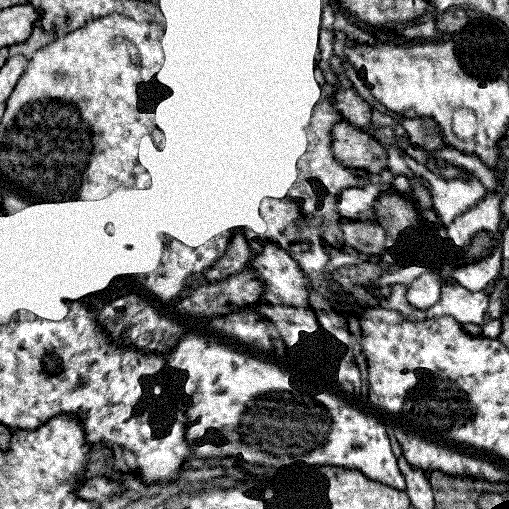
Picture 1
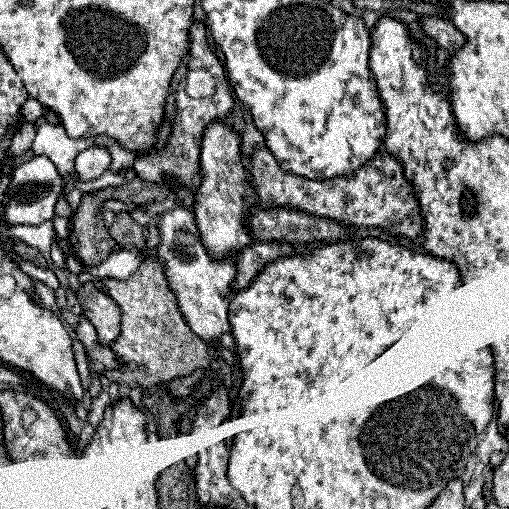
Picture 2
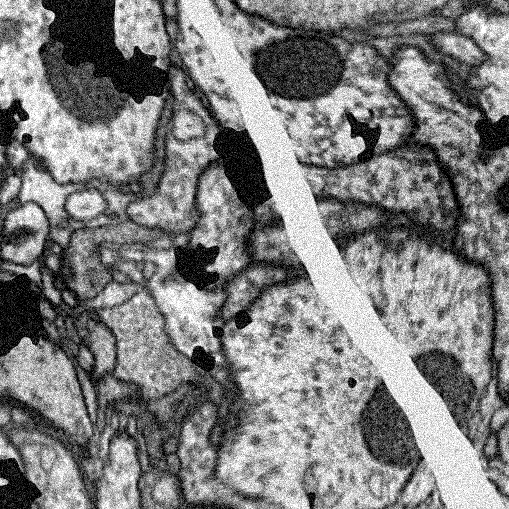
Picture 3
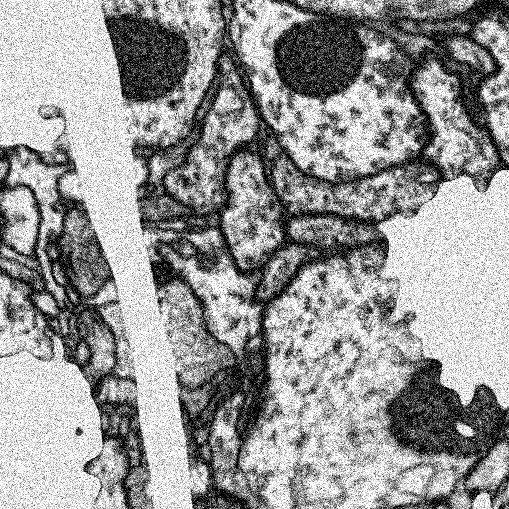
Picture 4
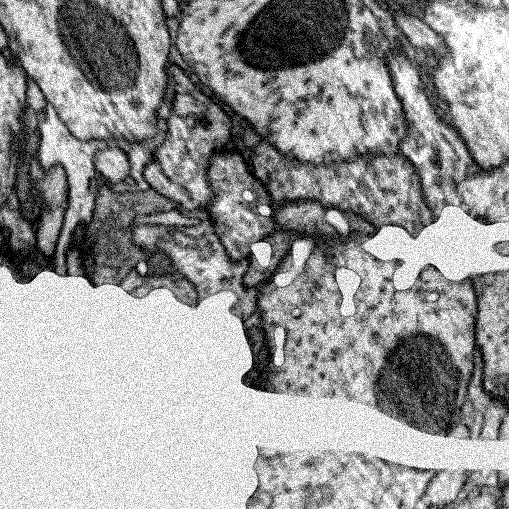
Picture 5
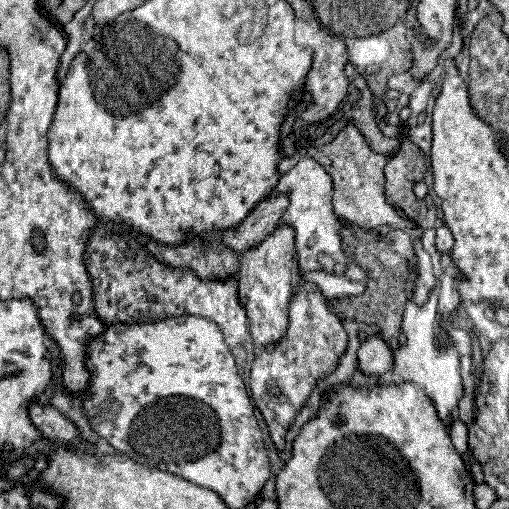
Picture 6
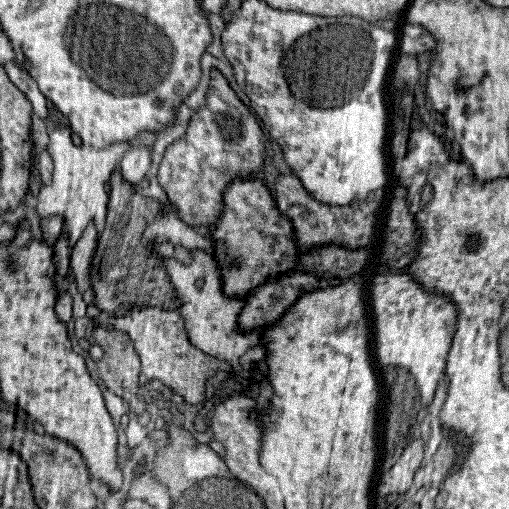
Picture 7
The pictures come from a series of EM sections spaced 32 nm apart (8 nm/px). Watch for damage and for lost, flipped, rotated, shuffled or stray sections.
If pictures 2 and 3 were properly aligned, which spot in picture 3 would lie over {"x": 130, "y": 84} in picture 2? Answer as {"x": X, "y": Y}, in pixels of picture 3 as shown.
{"x": 117, "y": 127}

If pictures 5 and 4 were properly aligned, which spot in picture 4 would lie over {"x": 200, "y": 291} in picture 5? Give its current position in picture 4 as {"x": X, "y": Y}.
{"x": 206, "y": 309}

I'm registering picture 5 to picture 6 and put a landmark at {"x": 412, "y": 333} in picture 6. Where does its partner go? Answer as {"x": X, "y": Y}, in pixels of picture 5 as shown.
{"x": 84, "y": 188}

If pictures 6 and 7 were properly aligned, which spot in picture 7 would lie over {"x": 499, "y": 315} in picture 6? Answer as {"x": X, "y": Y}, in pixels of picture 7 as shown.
{"x": 11, "y": 237}

